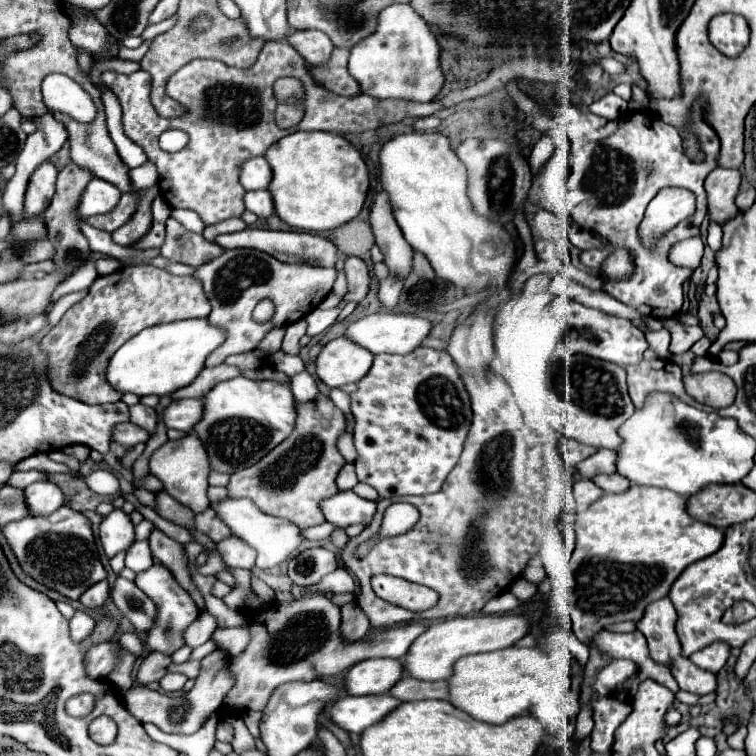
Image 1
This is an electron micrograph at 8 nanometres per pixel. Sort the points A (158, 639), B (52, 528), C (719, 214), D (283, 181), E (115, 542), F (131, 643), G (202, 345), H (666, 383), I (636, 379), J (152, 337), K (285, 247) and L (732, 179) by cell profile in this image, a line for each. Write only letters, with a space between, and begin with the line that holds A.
A
B
C L
D
E
F
G J
H I
K

